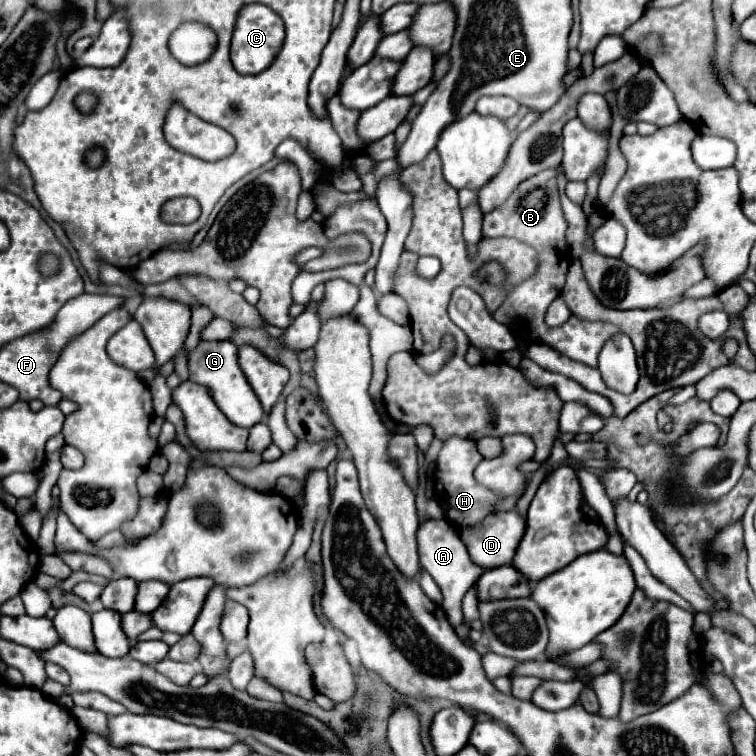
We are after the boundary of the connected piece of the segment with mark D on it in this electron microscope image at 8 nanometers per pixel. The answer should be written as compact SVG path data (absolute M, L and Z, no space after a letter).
M508 511L508 513L490 513L480 523L460 527L456 531L466 545L470 559L476 565L480 565L482 569L494 569L494 567L502 567L502 565L512 563L514 551L516 551L522 535L524 535L524 529L526 529L526 521L516 511Z

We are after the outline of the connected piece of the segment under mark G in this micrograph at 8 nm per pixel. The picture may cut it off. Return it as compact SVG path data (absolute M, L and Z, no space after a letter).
M230 340L200 341L198 347L188 353L188 371L190 371L190 381L196 381L198 385L204 385L210 389L216 405L234 425L250 429L252 425L264 419L264 411L236 361L236 353L238 353L238 347Z

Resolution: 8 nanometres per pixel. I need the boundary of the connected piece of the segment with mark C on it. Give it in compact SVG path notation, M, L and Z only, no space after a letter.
M259 3L244 6L238 14L230 46L230 58L234 69L238 73L258 75L268 65L272 65L276 53L280 51L282 41L284 41L284 23L280 21L278 13Z

